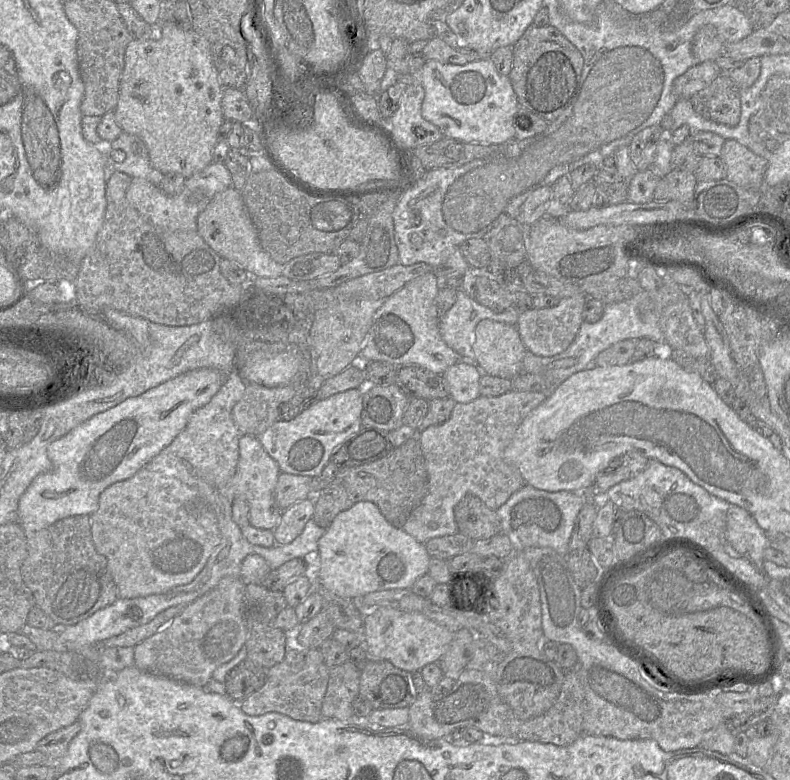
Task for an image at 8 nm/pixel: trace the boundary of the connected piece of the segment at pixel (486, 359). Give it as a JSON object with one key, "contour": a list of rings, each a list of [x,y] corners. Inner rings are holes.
{"contour":[[[483,319],[475,328],[472,347],[483,374],[513,379],[521,373],[527,350],[516,326]]]}

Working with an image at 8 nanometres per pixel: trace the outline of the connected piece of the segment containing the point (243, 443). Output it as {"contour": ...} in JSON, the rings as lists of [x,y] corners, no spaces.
{"contour":[[[243,434],[239,439],[239,461],[236,473],[225,486],[225,496],[232,501],[235,497],[244,498],[249,504],[250,525],[261,529],[274,530],[280,523],[282,511],[276,504],[274,489],[281,471],[277,462],[269,456],[258,437]]]}

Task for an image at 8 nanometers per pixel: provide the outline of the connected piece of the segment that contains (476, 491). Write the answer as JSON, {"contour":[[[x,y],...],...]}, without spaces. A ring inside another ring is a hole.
{"contour":[[[514,389],[499,396],[482,396],[468,403],[455,403],[450,417],[442,424],[427,427],[419,435],[428,475],[428,492],[411,512],[402,529],[418,542],[458,533],[454,508],[465,496],[476,496],[496,511],[509,497],[526,485],[519,470],[504,458],[504,450],[528,414],[541,405],[553,391],[521,392]]]}

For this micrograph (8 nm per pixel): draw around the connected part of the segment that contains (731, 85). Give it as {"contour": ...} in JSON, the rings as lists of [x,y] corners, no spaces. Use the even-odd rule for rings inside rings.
{"contour":[[[727,74],[719,75],[690,101],[694,110],[707,120],[727,126],[739,123],[740,88]]]}

